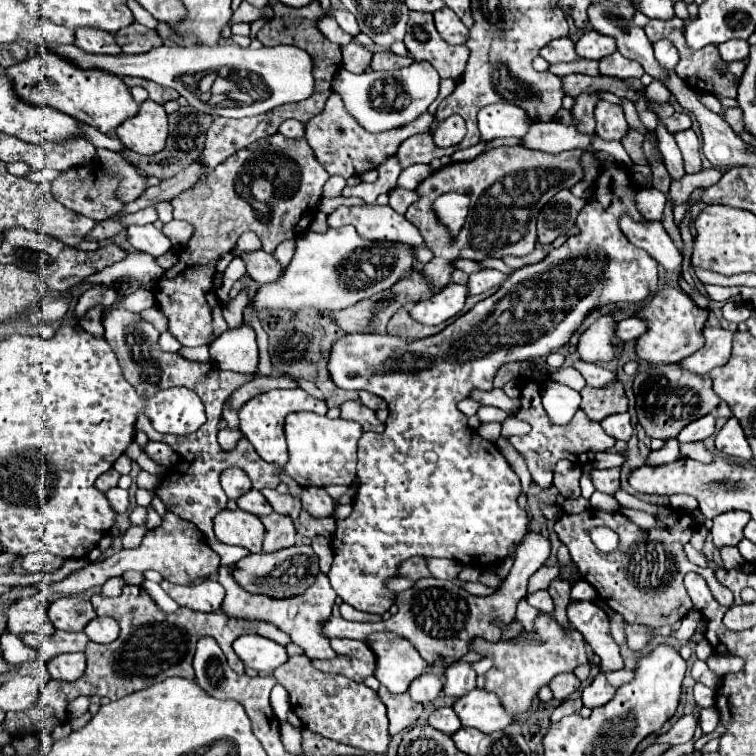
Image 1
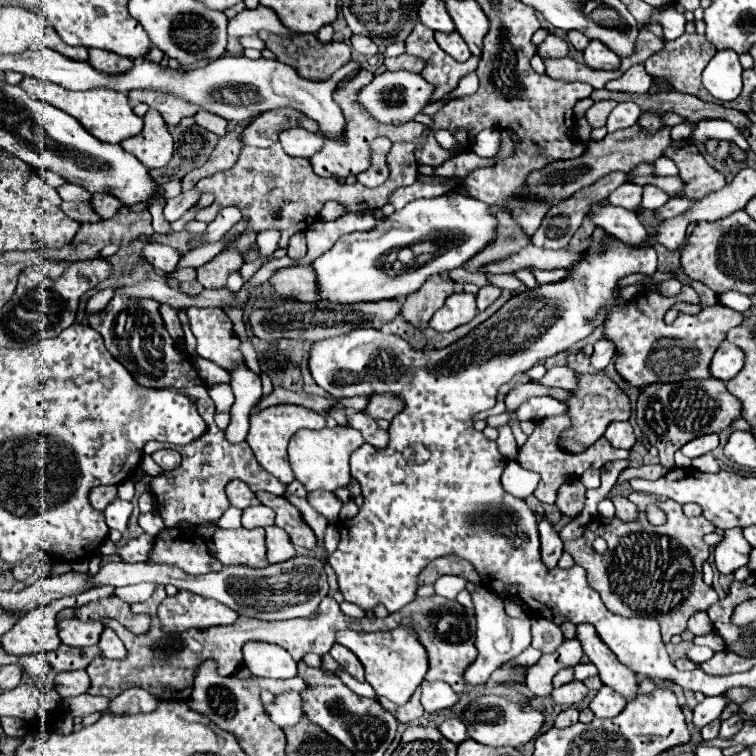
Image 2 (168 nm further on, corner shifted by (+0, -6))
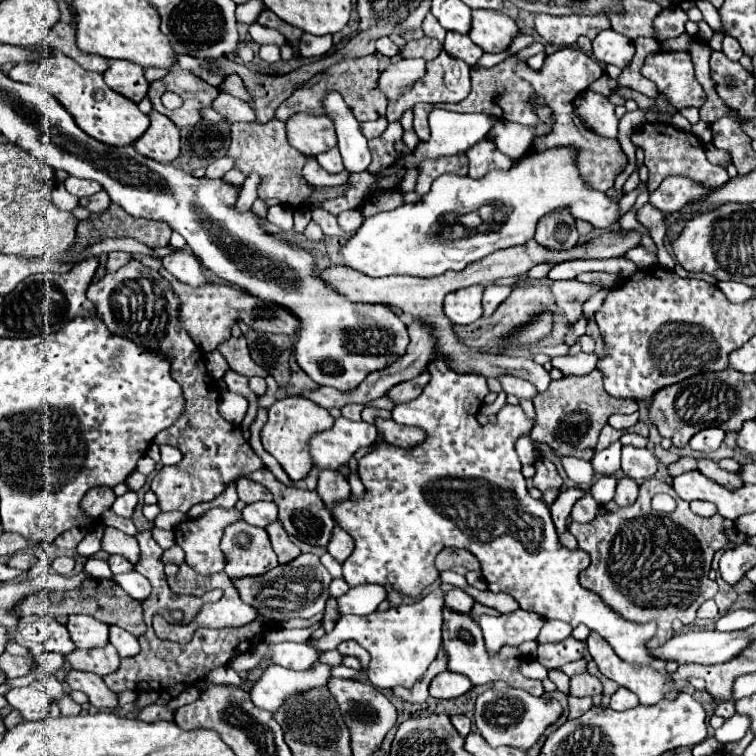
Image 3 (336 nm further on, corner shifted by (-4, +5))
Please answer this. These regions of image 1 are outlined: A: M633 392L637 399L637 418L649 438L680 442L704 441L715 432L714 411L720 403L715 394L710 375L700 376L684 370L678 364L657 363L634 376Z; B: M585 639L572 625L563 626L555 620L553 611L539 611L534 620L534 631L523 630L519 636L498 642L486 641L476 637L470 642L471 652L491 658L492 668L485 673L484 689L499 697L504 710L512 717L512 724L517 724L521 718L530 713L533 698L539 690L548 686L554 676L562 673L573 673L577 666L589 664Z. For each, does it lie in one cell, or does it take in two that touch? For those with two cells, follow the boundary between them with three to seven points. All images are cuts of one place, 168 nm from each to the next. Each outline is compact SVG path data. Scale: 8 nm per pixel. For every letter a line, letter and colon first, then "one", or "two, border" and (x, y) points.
A: two, border (713, 413), (709, 412), (696, 417), (676, 438)
B: one

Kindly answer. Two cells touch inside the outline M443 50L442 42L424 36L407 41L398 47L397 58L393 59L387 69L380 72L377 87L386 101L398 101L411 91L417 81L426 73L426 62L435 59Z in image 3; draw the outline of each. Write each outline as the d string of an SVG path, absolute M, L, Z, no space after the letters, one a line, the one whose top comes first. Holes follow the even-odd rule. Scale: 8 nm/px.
M424 36L420 39L407 41L403 47L398 47L397 58L423 58L426 62L435 59L443 50L442 42Z
M395 58L387 69L380 72L377 87L386 101L398 101L411 91L417 81L426 73L426 61L423 58Z

